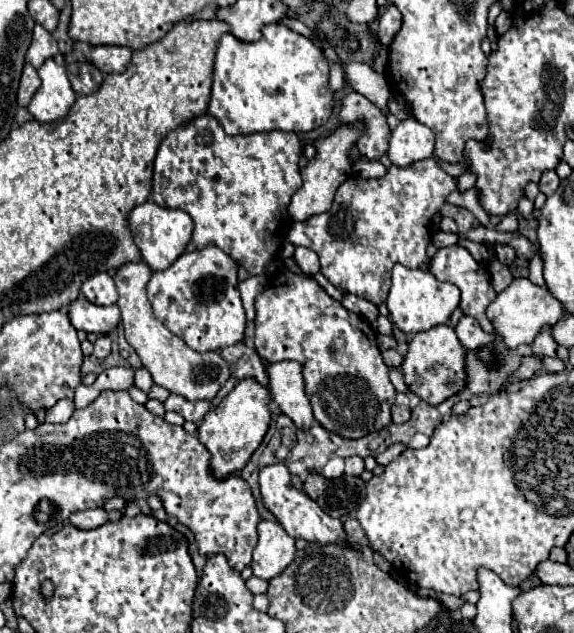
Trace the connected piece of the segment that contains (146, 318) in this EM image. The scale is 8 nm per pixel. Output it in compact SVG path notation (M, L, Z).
M129 261L121 265L115 273L115 285L119 291L117 307L121 309L121 323L125 327L127 343L141 357L143 367L151 373L153 381L171 393L179 393L189 401L197 399L213 399L221 385L231 377L231 367L217 351L199 353L191 349L181 337L175 337L153 313L151 303L147 299L147 283L153 271L145 261Z

